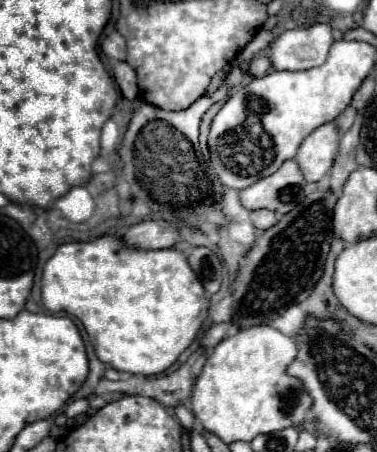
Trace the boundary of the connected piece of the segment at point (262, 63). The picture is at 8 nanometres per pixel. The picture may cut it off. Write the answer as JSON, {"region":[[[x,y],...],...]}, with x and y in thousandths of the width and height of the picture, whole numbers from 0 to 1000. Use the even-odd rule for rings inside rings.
{"region":[[[676,126],[676,131],[660,139],[655,162],[671,166],[671,170],[692,170],[692,166],[703,166],[714,153],[719,153],[719,139],[714,139],[708,126]]]}

